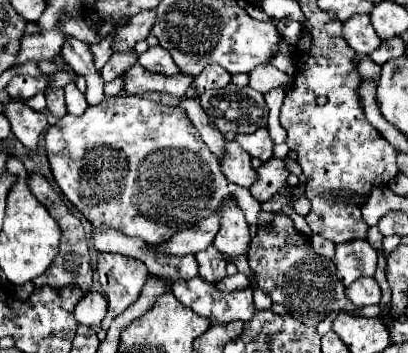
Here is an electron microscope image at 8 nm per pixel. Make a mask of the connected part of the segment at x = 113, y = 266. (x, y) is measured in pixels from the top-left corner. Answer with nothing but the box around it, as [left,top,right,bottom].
[97,253,149,329]

